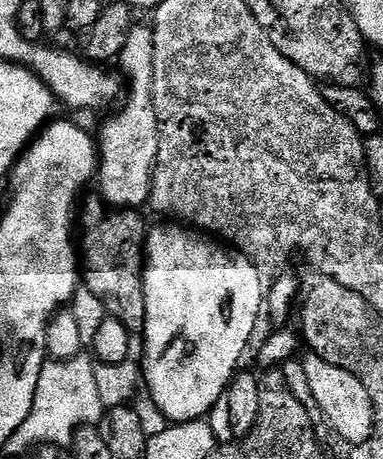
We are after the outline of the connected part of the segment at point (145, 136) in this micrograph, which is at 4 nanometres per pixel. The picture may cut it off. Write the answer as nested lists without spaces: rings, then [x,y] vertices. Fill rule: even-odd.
[[[134,24],[121,51],[120,65],[120,76],[129,80],[129,87],[127,83],[125,106],[102,123],[101,138],[98,136],[95,141],[99,154],[99,193],[110,206],[137,211],[149,200],[153,168],[159,155],[159,131],[153,106],[153,30],[148,24]]]

